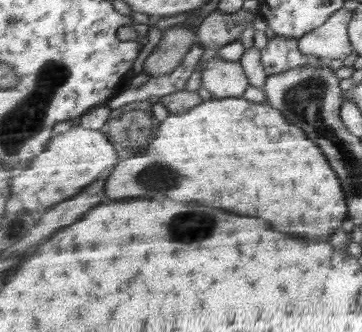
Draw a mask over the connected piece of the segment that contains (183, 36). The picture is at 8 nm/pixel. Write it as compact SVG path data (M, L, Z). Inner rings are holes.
M193 25L176 26L163 33L162 40L147 58L145 73L152 78L174 72L182 65L187 53L198 44L199 33L192 31Z

